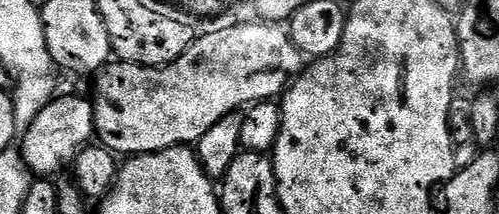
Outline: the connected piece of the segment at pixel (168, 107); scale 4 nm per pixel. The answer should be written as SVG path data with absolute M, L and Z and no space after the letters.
M254 19L255 21L247 21L244 25L227 25L224 29L215 29L212 33L196 36L191 46L179 56L176 61L168 65L134 65L128 61L116 60L114 63L108 63L94 74L95 80L95 137L98 144L103 146L115 155L127 153L123 155L142 155L145 153L160 153L166 149L176 147L194 146L205 135L205 131L209 131L209 127L213 127L213 123L217 123L221 119L225 119L225 115L230 113L238 113L244 107L250 107L261 101L270 101L278 98L280 94L286 90L292 80L299 76L305 68L305 58L303 54L297 51L297 47L291 42L291 34L282 24L274 21L265 21L262 19Z

